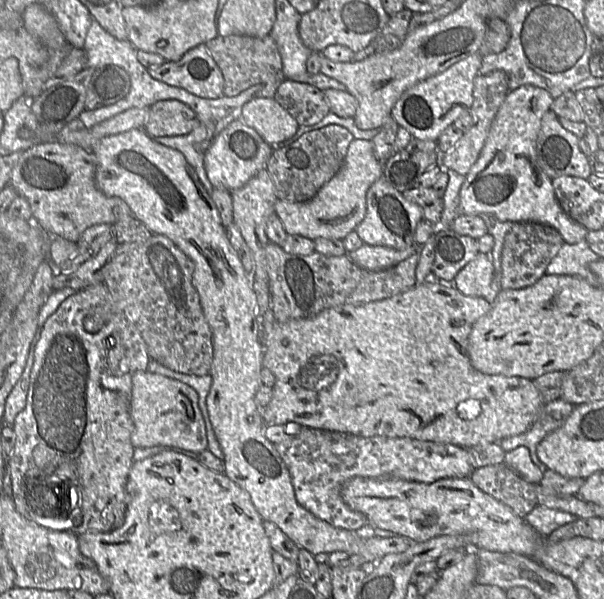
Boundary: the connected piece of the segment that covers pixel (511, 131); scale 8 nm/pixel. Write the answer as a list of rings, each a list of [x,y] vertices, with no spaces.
[[[522,85],[509,91],[496,113],[486,143],[465,176],[460,189],[459,214],[494,215],[500,221],[535,222],[555,228],[567,244],[585,239],[588,230],[571,219],[561,208],[552,179],[541,169],[536,141],[543,115],[550,110],[553,97],[544,89]]]

